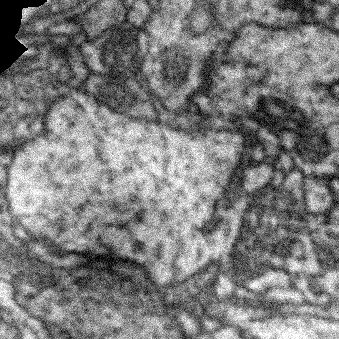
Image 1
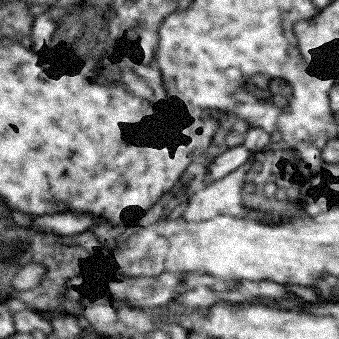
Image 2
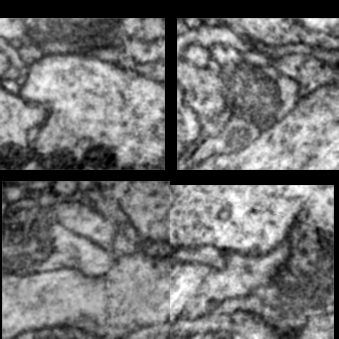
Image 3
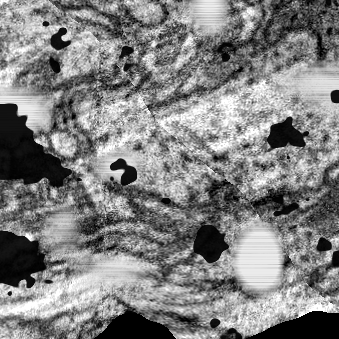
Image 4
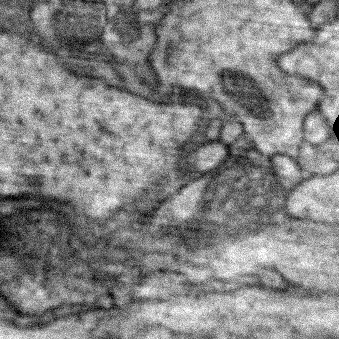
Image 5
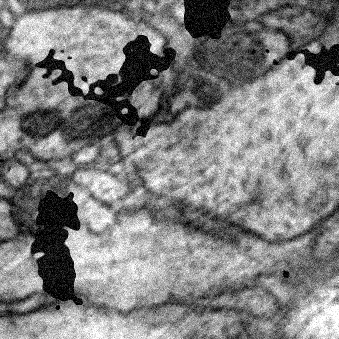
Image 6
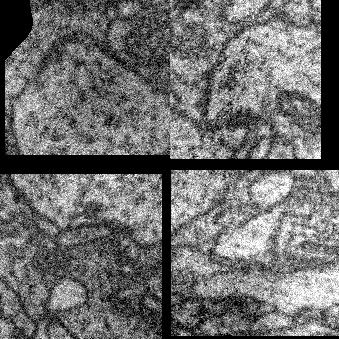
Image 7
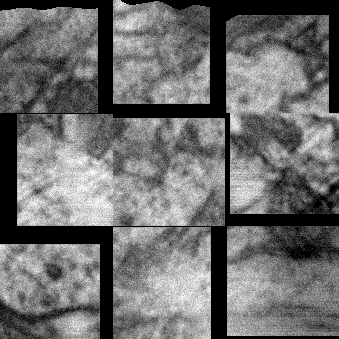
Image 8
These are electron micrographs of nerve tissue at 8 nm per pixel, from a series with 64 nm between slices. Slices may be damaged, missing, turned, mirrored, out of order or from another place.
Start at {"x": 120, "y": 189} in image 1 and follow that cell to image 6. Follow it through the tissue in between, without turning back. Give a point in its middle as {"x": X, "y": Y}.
{"x": 273, "y": 156}

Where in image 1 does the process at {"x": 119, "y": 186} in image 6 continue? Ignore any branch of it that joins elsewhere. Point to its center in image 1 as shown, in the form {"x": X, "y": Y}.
{"x": 254, "y": 178}

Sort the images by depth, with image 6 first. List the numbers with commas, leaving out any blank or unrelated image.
6, 3, 8, 2, 7, 5, 4, 1

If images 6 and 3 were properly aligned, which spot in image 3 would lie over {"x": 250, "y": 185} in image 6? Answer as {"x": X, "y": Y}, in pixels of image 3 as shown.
{"x": 216, "y": 206}

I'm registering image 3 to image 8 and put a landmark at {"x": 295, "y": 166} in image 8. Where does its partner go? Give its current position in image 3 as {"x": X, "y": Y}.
{"x": 16, "y": 188}

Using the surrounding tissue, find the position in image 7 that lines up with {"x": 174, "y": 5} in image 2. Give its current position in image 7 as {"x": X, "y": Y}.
{"x": 243, "y": 19}

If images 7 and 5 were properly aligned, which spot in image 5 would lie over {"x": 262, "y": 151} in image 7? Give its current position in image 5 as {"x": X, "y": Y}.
{"x": 216, "y": 131}

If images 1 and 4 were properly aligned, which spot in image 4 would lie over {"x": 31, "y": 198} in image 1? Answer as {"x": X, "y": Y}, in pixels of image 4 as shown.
{"x": 332, "y": 124}

